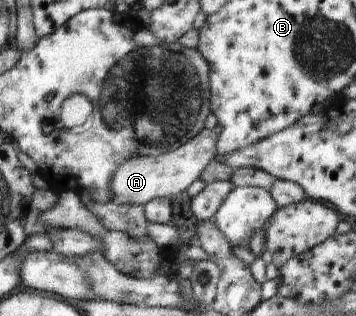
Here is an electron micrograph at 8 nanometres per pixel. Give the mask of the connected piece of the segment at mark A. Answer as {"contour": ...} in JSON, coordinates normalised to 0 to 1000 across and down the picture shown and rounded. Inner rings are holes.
{"contour":[[[570,405],[542,440],[506,459],[497,472],[458,481],[458,491],[385,491],[357,503],[329,528],[312,566],[312,642],[329,649],[368,646],[404,652],[435,627],[480,627],[520,608],[562,563],[570,535],[612,491],[604,415]]]}

